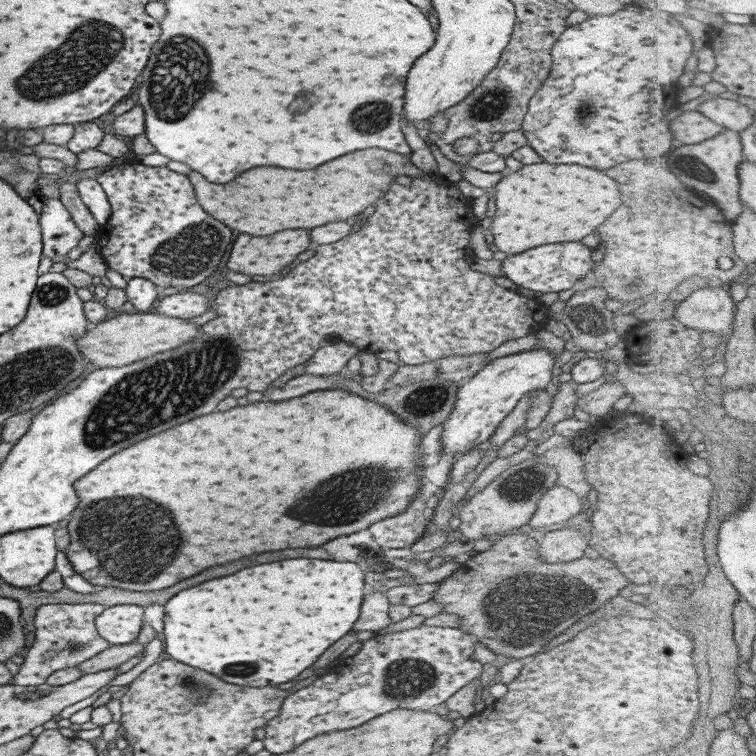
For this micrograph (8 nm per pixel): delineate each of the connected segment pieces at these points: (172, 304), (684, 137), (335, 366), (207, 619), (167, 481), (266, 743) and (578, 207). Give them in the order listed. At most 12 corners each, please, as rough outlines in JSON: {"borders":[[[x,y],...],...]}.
{"borders":[[[198,293],[164,296],[155,307],[160,315],[195,318],[209,309]],[[698,110],[671,124],[679,145],[702,143],[725,132]],[[331,340],[304,362],[307,375],[336,376],[358,353],[349,341]],[[353,562],[243,568],[163,604],[169,658],[281,684],[359,618]],[[337,388],[73,482],[100,590],[403,512],[417,428]],[[455,628],[375,632],[284,698],[291,752],[396,709],[431,711],[482,664]],[[543,161],[492,189],[505,254],[577,242],[621,204],[597,170]]]}

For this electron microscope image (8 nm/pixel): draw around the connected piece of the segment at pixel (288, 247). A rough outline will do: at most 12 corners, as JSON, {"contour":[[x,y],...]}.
{"contour":[[305,230],[239,234],[227,268],[278,277],[305,252]]}

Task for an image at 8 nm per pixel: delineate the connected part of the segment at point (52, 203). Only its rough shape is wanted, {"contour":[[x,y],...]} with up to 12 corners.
{"contour":[[42,198],[43,256],[61,260],[83,236],[59,199]]}

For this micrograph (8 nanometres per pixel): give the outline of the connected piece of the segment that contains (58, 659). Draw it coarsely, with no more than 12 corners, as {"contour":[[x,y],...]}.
{"contour":[[105,603],[37,607],[15,686],[38,686],[109,645]]}

